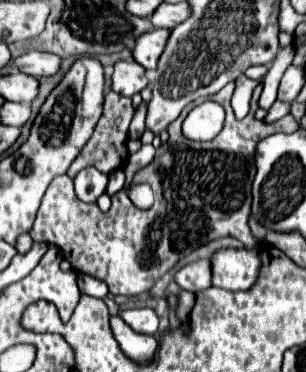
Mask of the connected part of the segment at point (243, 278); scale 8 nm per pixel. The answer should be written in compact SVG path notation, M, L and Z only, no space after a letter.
M259 246L247 250L219 250L211 256L213 262L213 286L231 290L231 292L245 292L249 290L255 280L259 278Z

